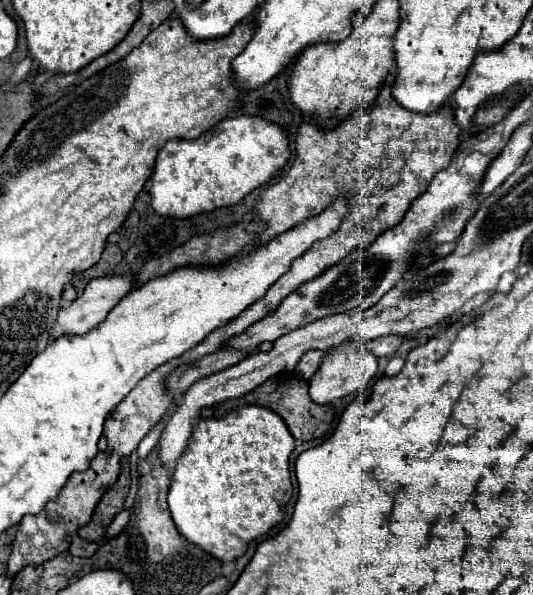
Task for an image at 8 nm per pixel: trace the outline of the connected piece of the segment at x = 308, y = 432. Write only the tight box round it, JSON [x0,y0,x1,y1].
[238,378,334,442]

